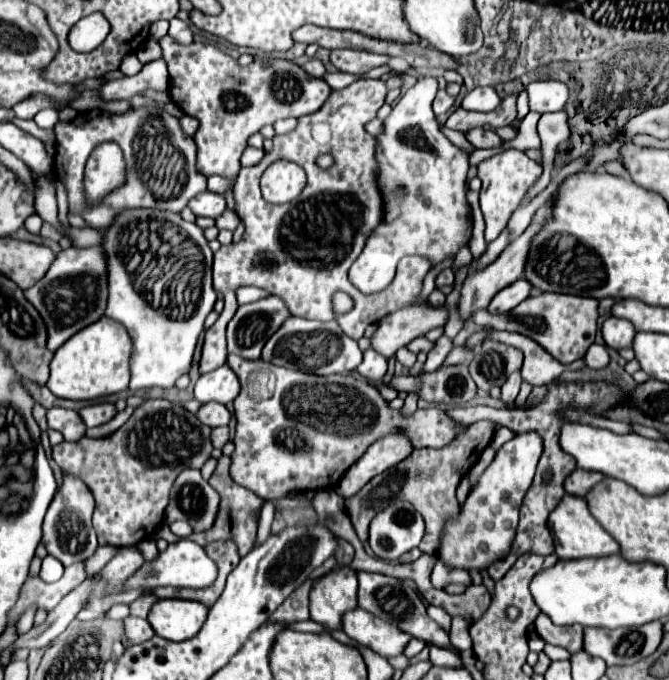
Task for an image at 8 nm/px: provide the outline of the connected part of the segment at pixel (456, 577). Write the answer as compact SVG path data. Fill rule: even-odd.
M437 559L435 569L431 573L431 583L435 589L445 589L445 585L451 583L465 583L471 585L471 575L467 571L459 571L459 569L449 569L441 559Z

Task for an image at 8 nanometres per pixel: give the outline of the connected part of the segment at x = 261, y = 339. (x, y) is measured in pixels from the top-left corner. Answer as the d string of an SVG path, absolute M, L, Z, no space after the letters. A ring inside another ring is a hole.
M275 295L241 305L227 325L227 351L251 361L259 359L261 347L287 317L289 309Z

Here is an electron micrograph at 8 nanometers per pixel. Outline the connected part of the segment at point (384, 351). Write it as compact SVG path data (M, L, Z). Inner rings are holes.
M447 305L431 309L405 307L395 313L389 313L379 321L381 325L371 339L373 349L385 357L391 357L395 355L397 349L407 347L415 337L421 337L435 327L445 327L447 319L449 319Z

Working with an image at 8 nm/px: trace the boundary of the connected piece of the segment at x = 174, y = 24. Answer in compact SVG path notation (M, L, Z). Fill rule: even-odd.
M175 17L175 19L171 19L169 35L171 35L177 43L181 43L181 45L189 45L189 43L193 41L193 33L191 33L189 23L185 23L185 21L177 19L177 17Z

